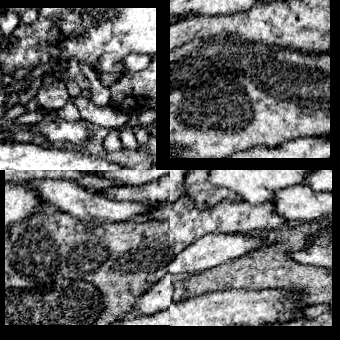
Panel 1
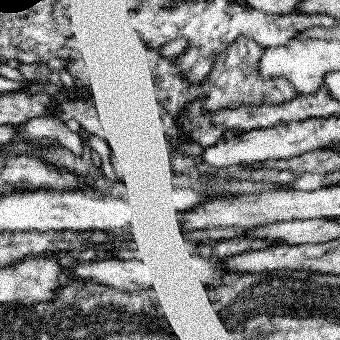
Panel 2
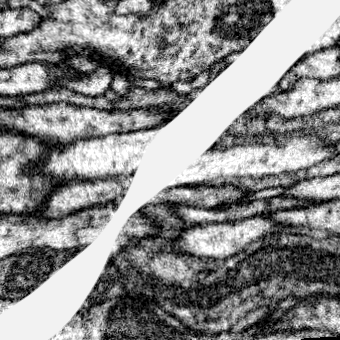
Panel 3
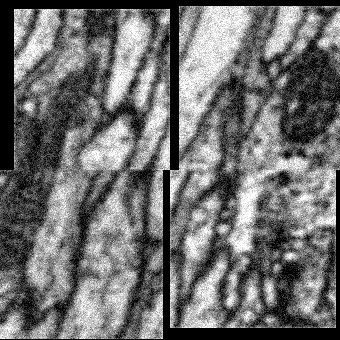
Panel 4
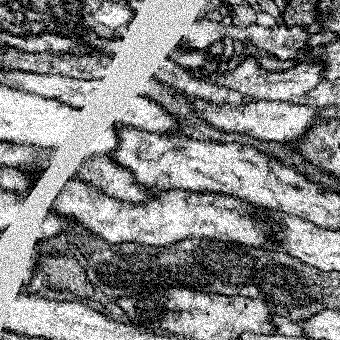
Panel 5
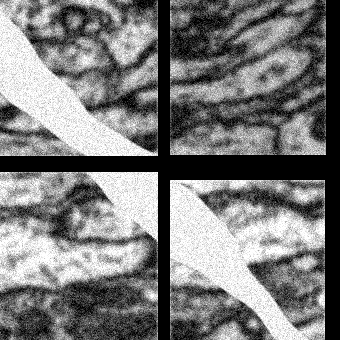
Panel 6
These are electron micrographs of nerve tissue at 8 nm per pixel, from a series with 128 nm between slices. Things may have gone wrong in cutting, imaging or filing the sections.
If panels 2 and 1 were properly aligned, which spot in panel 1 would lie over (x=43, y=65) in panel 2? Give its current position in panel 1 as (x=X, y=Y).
(x=56, y=21)

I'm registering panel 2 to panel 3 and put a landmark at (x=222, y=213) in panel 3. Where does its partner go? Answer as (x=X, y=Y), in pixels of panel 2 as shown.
(x=227, y=247)

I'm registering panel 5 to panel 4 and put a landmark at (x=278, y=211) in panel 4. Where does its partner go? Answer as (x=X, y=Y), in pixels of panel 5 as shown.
(x=210, y=14)

